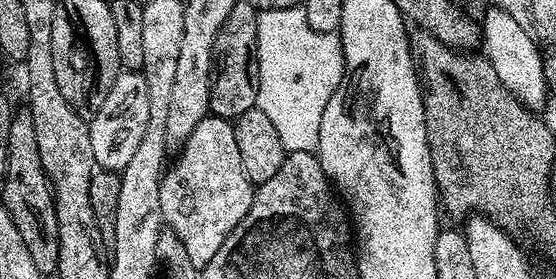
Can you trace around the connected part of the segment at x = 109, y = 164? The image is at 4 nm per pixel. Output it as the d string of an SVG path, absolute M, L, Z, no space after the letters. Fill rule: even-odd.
M120 70L113 89L109 89L109 97L105 97L105 105L89 119L96 164L105 171L122 172L141 137L145 137L145 125L149 125L149 89L145 89L145 77L137 71Z

